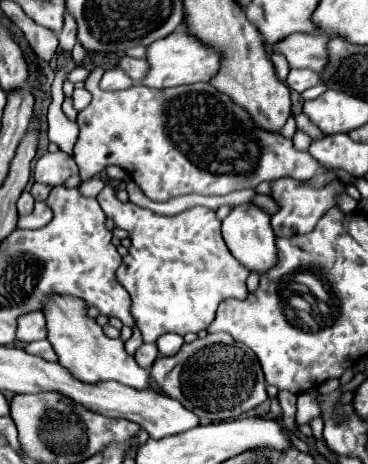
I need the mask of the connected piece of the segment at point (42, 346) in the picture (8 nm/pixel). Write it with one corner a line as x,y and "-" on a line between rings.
39,340
39,342
27,344
27,346
25,346
25,352
27,352
27,354
33,354
33,356
39,356
39,358
43,358
43,360
51,360
51,362
57,360
57,354
55,354
55,350
51,348
51,344
49,344
47,340

